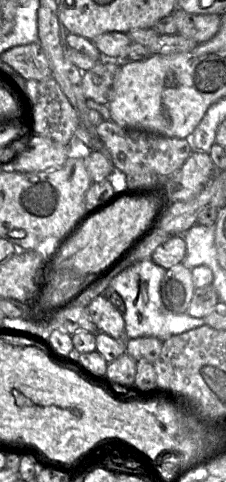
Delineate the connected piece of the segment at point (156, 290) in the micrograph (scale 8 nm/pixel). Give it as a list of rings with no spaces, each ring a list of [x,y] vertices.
[[[145,259],[125,268],[110,281],[109,286],[125,303],[123,316],[126,338],[152,336],[165,341],[174,335],[205,325],[204,318],[195,318],[187,313],[175,314],[165,308],[160,297],[160,284],[165,272],[166,269],[154,263],[152,259]]]

